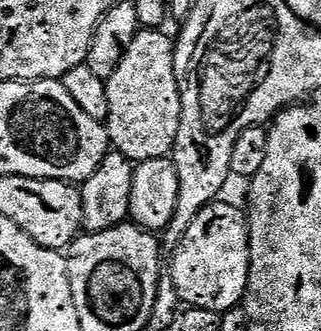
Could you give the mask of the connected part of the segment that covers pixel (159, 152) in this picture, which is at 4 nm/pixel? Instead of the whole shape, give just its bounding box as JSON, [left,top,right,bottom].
[104,28,180,164]

